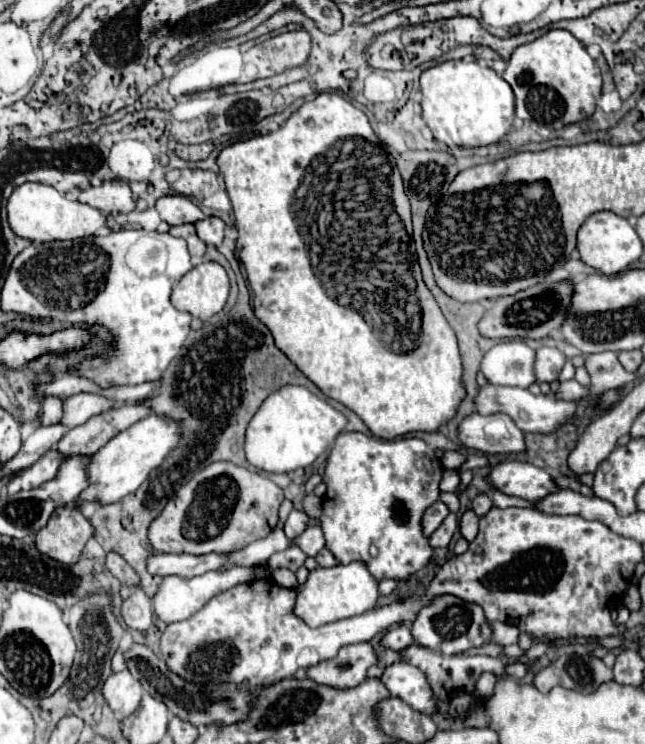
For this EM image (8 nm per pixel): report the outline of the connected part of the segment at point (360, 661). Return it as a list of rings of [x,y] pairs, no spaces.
[[[355,643],[345,645],[333,659],[325,659],[323,663],[309,667],[307,677],[315,683],[349,689],[357,687],[367,679],[367,669],[377,663],[377,655],[371,643]]]

